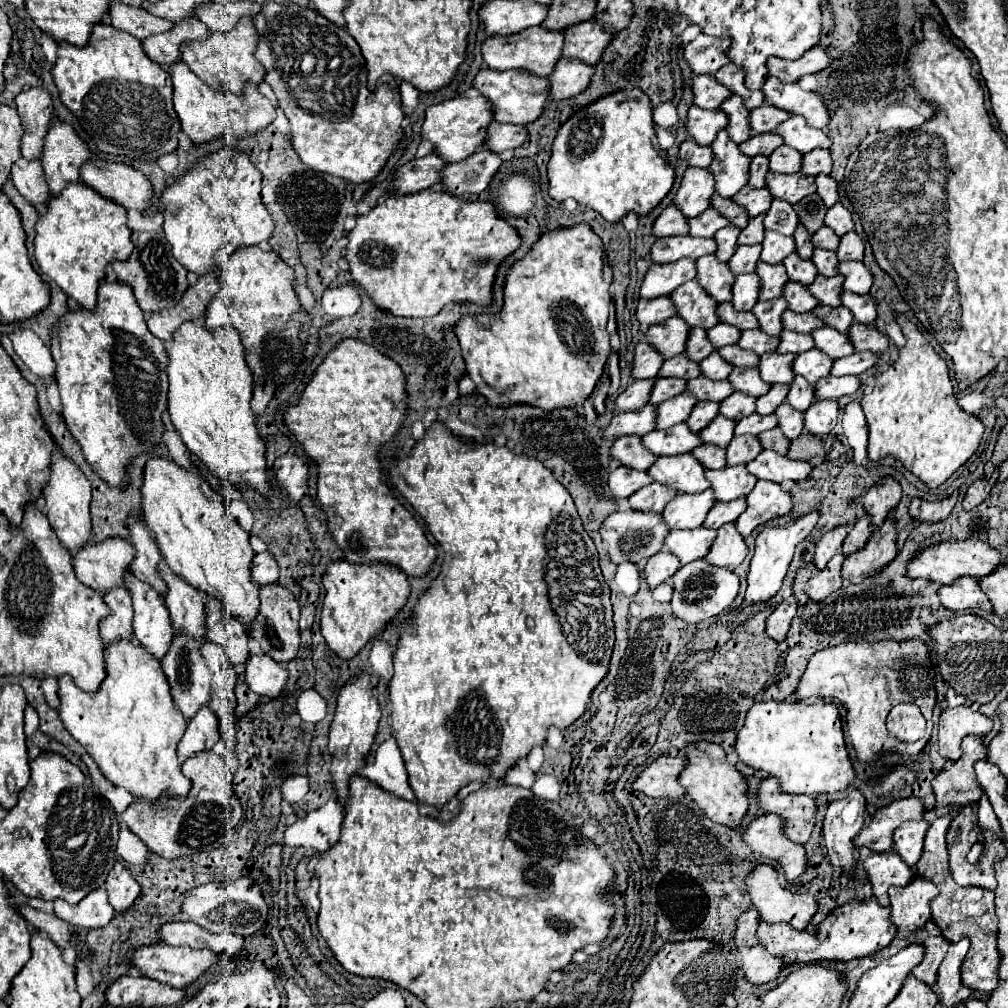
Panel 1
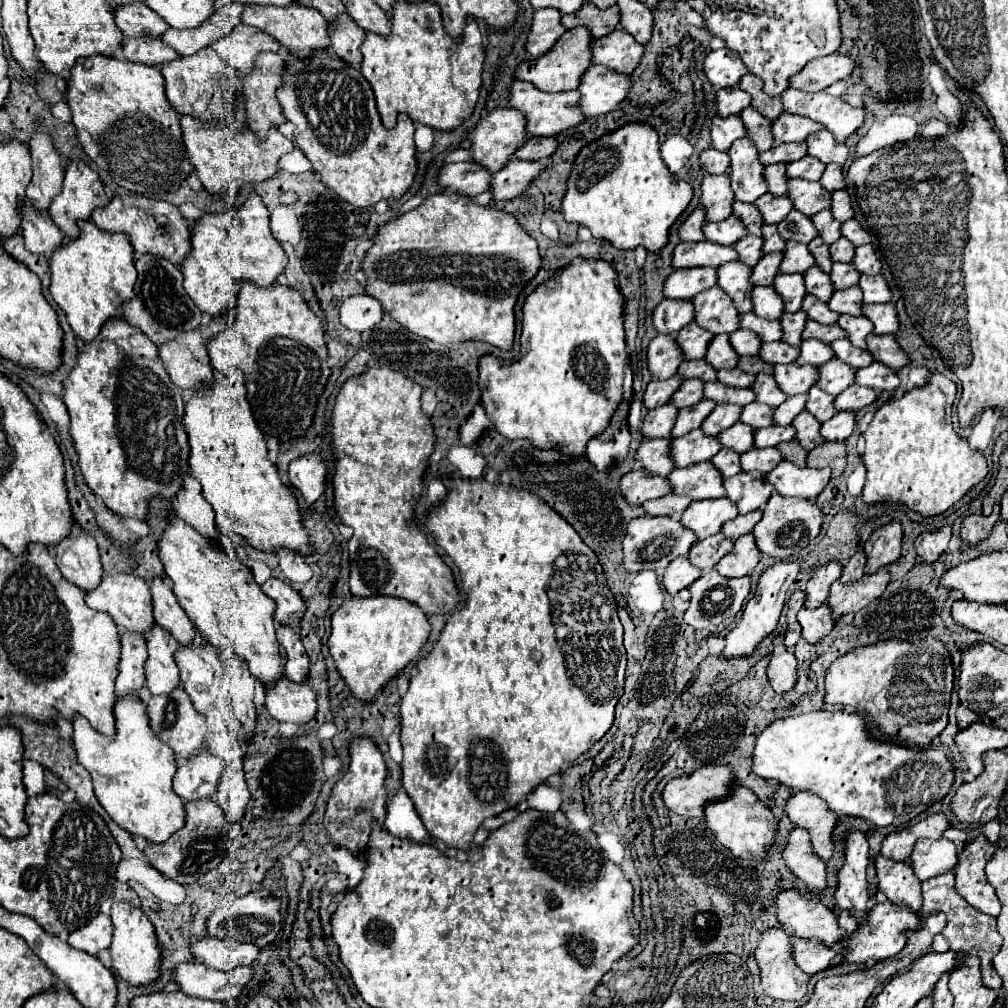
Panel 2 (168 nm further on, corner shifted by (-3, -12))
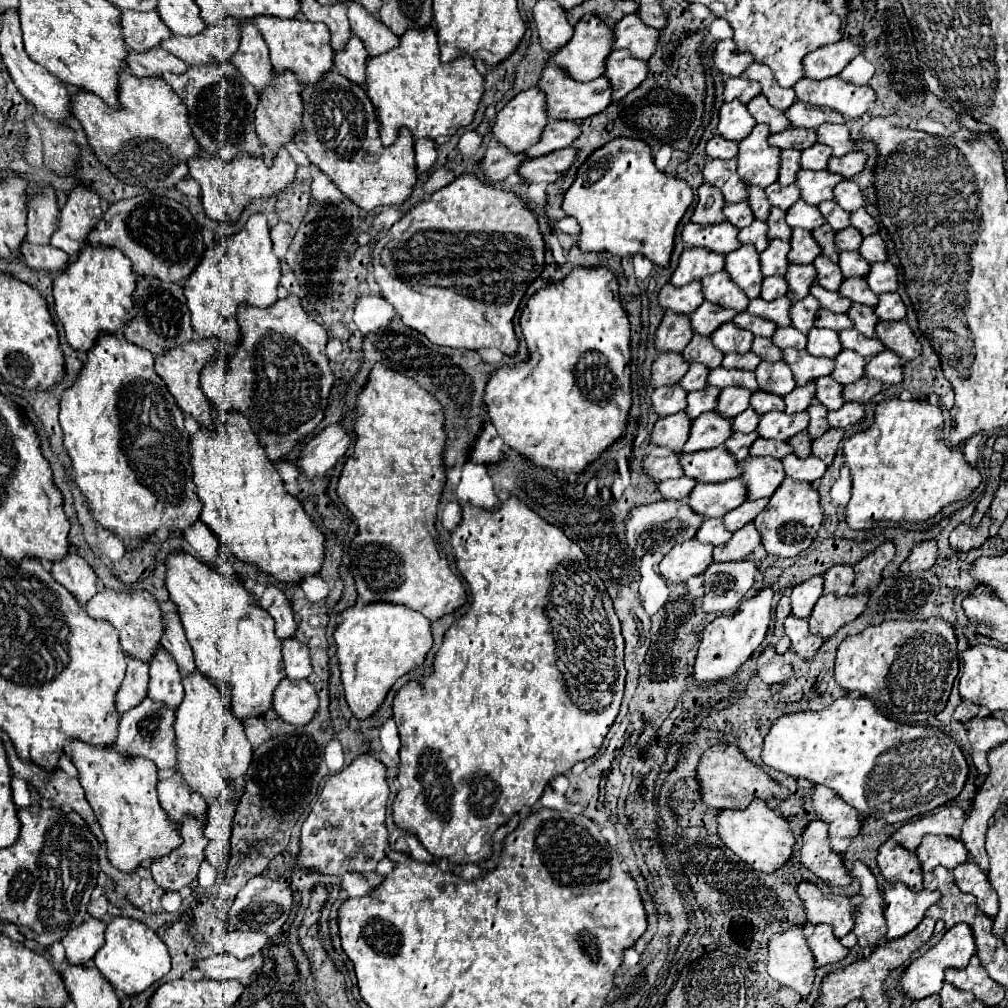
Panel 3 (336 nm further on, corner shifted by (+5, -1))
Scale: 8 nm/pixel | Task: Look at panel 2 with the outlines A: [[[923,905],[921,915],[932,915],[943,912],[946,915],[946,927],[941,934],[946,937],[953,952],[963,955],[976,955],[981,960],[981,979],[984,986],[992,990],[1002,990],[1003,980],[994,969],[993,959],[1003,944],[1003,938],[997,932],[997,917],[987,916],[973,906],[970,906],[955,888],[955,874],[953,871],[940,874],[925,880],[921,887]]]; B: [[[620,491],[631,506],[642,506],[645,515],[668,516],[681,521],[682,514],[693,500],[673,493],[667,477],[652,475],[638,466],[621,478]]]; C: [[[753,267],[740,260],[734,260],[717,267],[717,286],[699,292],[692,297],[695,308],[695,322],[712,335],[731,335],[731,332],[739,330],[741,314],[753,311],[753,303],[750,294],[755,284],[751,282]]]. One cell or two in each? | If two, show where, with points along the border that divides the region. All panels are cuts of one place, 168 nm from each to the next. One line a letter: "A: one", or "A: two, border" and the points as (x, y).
A: one
B: two, border (672, 493), (648, 499), (641, 505)
C: two, border (717, 285), (732, 300), (735, 307), (741, 313)

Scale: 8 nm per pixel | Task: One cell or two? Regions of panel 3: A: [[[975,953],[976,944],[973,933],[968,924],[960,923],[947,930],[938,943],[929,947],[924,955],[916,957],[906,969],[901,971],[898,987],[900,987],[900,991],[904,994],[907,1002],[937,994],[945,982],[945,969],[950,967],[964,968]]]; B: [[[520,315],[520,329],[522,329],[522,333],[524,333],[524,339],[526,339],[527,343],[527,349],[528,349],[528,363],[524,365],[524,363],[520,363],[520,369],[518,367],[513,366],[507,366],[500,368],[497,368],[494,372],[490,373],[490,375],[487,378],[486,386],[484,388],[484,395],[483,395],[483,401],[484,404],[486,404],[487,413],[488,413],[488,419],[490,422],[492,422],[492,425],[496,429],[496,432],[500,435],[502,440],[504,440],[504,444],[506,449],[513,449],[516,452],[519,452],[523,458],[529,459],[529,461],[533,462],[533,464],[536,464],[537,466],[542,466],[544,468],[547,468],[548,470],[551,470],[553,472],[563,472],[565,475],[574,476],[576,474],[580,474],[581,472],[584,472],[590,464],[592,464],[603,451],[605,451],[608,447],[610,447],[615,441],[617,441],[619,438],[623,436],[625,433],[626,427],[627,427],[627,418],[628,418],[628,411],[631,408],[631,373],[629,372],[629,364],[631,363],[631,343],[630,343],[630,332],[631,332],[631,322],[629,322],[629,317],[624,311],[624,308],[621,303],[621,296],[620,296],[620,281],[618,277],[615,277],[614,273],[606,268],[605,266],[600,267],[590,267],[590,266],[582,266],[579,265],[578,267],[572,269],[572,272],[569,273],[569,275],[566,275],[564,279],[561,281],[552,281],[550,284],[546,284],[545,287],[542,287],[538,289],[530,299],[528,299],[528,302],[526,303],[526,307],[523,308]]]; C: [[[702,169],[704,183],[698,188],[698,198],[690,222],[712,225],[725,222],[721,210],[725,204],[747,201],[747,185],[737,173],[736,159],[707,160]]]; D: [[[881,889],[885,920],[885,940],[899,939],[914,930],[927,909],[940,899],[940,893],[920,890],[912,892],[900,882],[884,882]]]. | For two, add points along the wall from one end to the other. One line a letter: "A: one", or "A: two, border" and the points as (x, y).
A: one
B: one
C: two, border (704, 183), (711, 184), (720, 193), (725, 203)
D: one

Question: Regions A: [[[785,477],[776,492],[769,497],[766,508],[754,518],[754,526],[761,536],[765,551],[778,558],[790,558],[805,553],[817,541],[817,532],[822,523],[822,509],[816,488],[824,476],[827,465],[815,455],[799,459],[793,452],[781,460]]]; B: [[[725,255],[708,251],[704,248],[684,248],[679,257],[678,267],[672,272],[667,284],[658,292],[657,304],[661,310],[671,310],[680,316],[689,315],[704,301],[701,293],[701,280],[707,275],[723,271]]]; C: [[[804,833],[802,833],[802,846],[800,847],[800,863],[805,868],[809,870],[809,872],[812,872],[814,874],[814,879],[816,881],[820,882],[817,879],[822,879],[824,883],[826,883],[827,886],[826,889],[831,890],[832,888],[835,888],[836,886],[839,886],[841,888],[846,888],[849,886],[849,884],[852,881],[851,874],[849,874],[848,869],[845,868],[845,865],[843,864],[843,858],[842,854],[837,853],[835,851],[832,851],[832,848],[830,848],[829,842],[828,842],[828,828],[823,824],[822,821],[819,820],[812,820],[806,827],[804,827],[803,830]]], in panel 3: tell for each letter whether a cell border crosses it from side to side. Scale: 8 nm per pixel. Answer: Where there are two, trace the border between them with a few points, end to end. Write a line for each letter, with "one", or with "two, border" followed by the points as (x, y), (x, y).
A: two, border (785, 476), (787, 475), (794, 480), (810, 482), (815, 485)
B: two, border (700, 280), (691, 280), (682, 286), (674, 286), (669, 281)
C: one

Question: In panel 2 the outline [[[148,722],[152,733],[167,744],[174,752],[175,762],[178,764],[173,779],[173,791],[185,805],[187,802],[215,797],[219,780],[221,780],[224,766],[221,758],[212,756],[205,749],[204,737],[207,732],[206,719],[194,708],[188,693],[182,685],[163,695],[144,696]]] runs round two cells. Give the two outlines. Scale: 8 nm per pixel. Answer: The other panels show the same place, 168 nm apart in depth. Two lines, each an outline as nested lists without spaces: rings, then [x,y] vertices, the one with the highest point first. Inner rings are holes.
[[[178,685],[178,688],[169,694],[146,694],[144,701],[152,733],[155,733],[161,742],[172,749],[175,762],[178,765],[183,765],[193,756],[200,754],[200,751],[205,747],[204,737],[207,732],[207,722],[204,716],[194,708],[182,685]]]
[[[203,748],[200,754],[193,756],[191,760],[178,765],[173,779],[173,791],[185,805],[187,802],[215,797],[219,780],[221,780],[224,766],[221,758],[212,756],[208,749]]]

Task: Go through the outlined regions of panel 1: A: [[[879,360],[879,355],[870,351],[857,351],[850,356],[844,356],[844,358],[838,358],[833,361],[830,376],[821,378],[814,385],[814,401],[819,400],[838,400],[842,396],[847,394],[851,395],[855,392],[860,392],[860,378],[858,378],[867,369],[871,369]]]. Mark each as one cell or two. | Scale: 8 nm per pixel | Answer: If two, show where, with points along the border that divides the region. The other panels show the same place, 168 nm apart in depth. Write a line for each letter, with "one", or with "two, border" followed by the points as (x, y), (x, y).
A: two, border (830, 375), (850, 374), (857, 377)

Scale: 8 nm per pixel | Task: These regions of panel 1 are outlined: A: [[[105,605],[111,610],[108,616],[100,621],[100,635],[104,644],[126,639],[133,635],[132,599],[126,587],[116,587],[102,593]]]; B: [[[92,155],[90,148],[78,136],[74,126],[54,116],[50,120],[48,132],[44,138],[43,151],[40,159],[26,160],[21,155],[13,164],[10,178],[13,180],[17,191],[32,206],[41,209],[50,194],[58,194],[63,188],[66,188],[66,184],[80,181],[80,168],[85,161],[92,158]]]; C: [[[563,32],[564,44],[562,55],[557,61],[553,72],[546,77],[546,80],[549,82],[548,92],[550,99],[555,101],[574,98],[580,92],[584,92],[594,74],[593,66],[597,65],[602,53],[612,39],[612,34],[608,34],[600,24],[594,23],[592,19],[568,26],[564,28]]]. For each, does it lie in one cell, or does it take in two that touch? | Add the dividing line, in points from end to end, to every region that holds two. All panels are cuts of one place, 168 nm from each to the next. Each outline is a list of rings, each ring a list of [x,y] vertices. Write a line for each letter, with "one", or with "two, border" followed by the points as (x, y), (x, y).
A: one
B: two, border (40, 159), (44, 176), (50, 193)
C: two, border (561, 55), (576, 57), (592, 66)

